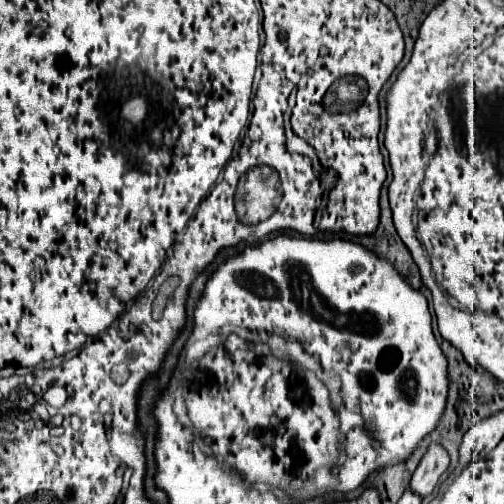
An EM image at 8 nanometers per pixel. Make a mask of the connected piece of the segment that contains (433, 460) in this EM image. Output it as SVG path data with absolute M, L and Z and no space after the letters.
M432 442L426 450L426 454L422 456L416 472L412 474L412 480L410 480L410 488L414 492L420 492L420 496L428 496L434 486L438 484L438 478L446 472L450 464L450 456L448 452L444 450L444 446L440 446L438 442Z

